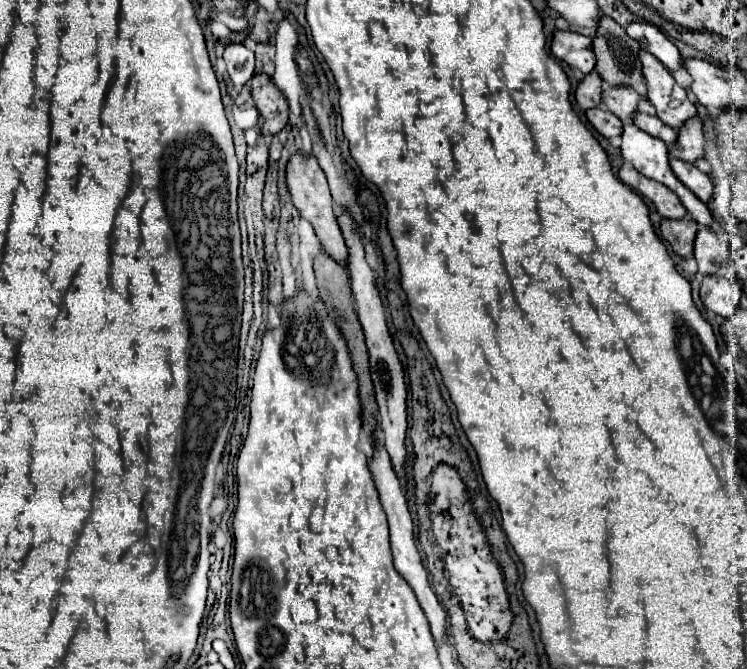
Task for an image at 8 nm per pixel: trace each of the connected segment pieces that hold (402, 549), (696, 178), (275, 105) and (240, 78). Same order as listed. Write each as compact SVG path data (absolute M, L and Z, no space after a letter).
M376 436L376 446L374 446L374 456L370 460L370 472L374 474L374 482L376 482L376 488L378 488L378 494L380 494L380 502L382 502L382 508L388 516L388 526L390 526L390 546L392 546L392 554L394 554L394 566L396 570L406 578L406 582L412 586L414 594L418 596L418 602L422 606L422 610L426 612L426 618L430 622L430 630L432 630L432 636L444 644L446 642L446 610L444 606L438 602L436 594L432 592L430 588L430 582L428 582L428 570L424 568L422 564L422 556L416 548L416 540L414 540L414 524L412 524L412 518L410 518L410 512L408 512L408 506L406 506L406 498L404 498L404 492L400 488L400 482L398 482L398 476L390 464L390 456L382 444L382 440L378 440Z
M670 158L670 166L674 170L674 174L702 200L702 202L708 202L710 196L712 196L712 180L710 176L702 174L694 164L690 162L682 162L678 158Z
M256 74L252 80L252 96L256 102L256 108L260 110L260 116L264 118L262 134L274 136L278 134L286 122L288 122L288 102L286 96L276 88L270 76Z
M228 44L224 50L224 62L228 66L230 80L236 86L244 86L254 76L254 52L244 44Z

